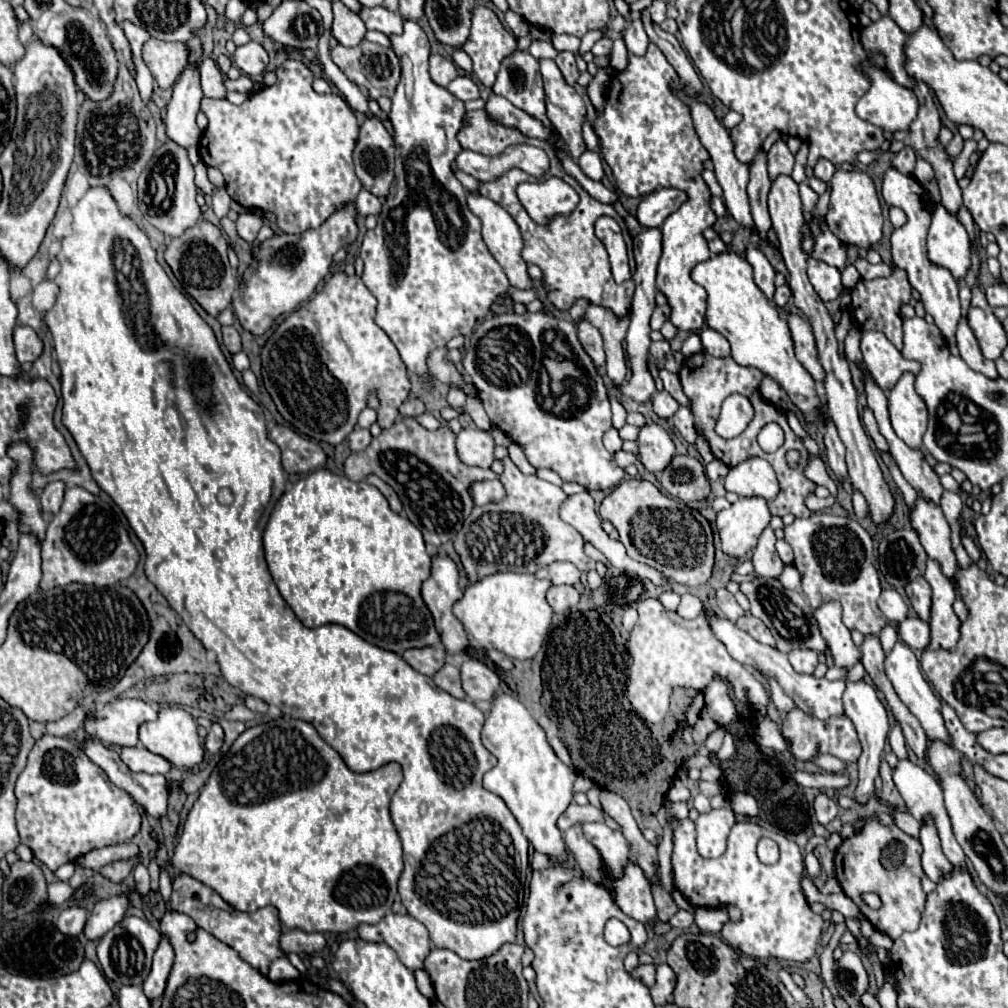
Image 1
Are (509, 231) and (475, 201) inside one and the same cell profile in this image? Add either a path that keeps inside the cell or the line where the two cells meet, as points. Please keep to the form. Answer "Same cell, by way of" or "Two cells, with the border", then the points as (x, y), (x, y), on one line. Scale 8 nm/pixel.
Same cell, by way of (493, 217)

